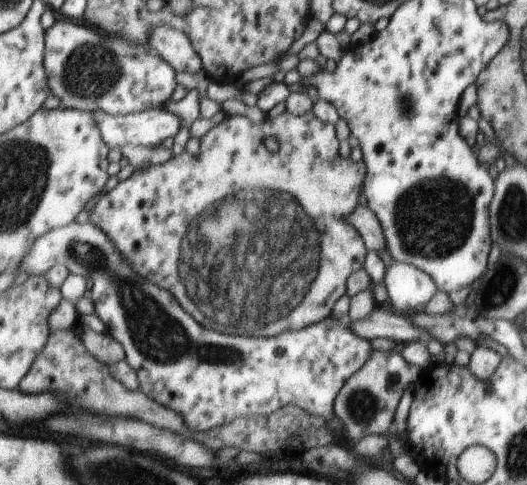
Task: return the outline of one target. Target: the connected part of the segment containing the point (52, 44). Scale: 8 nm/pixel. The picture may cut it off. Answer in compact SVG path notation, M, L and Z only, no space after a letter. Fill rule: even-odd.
M68 18L56 21L46 29L46 72L51 94L60 99L60 107L80 111L103 111L108 115L128 115L139 111L162 108L172 98L177 86L175 68L159 54L133 40L96 33L96 29L81 21Z

